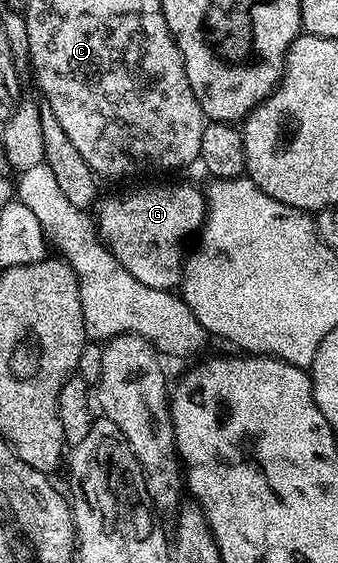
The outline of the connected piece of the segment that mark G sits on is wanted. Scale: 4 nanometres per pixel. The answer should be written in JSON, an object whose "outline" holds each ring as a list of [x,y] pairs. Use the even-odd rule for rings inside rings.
{"outline":[[[180,182],[177,186],[144,186],[102,202],[99,203],[99,236],[114,258],[147,287],[175,291],[180,285],[186,257],[186,250],[180,245],[204,225],[205,191]]]}

